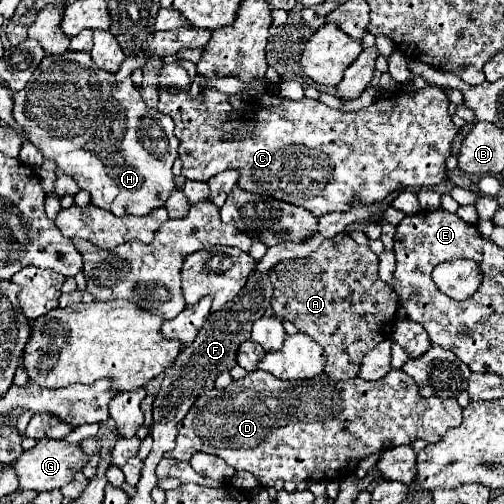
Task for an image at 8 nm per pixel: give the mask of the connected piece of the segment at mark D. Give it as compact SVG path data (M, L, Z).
M260 369L248 373L244 379L240 381L232 381L230 387L218 391L218 389L212 389L204 395L198 398L198 401L190 407L188 415L180 421L180 427L178 427L178 437L176 437L176 447L172 451L168 451L166 455L172 457L172 459L178 459L178 461L190 461L190 457L196 453L196 451L204 451L204 453L212 453L212 455L220 455L224 457L226 461L234 463L234 469L246 469L250 471L264 487L272 487L278 479L282 481L332 481L332 479L346 479L346 477L352 477L358 463L368 457L368 455L374 455L374 453L380 453L380 451L386 451L390 447L398 447L398 445L406 445L406 443L412 443L416 439L424 439L428 443L436 443L450 427L458 427L462 423L462 407L458 405L456 399L440 399L440 397L430 397L430 399L424 399L418 395L418 385L414 383L414 379L410 375L406 375L402 369L392 369L384 379L378 379L378 381L364 381L364 379L348 379L348 381L334 381L330 379L328 375L322 375L322 377L316 377L316 379L308 379L308 381L282 381L282 379L276 379L274 375L268 375Z

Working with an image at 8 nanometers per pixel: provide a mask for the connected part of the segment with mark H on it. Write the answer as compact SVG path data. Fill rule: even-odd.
M66 51L62 55L46 55L40 63L40 67L36 67L36 71L32 73L32 79L28 83L28 87L24 87L22 91L14 93L14 107L12 107L12 117L14 121L24 129L24 137L26 141L30 141L34 147L38 147L38 151L42 153L44 159L50 159L56 163L56 169L58 171L64 171L66 175L70 175L80 189L88 191L90 193L90 203L100 207L100 209L106 209L106 211L112 211L114 215L124 215L124 213L132 213L132 215L148 215L152 209L156 207L162 207L168 199L168 195L172 193L174 189L174 175L172 175L172 163L174 159L178 157L178 139L174 135L174 121L172 117L160 113L158 109L152 109L144 103L144 99L140 97L140 89L132 83L132 79L124 79L124 81L108 81L108 73L106 71L100 71L88 53L84 51Z

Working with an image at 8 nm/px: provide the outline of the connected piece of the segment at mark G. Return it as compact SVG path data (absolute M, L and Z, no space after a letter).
M42 439L38 441L36 447L24 451L20 455L20 459L16 459L16 463L12 463L12 469L18 475L20 481L20 491L52 491L52 489L60 489L62 485L72 481L72 473L80 471L82 465L86 463L84 453L80 449L80 445L76 443L64 443L64 441L56 441L56 439Z

